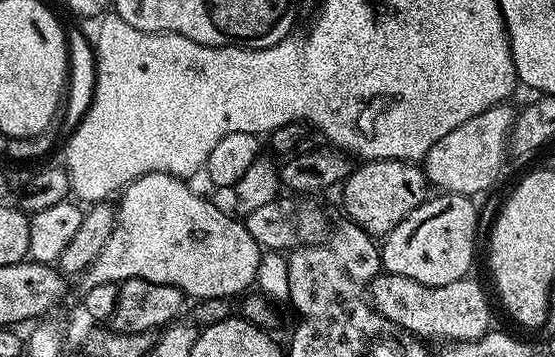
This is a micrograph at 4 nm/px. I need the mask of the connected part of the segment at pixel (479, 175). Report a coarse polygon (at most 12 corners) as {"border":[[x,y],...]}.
{"border":[[493,106],[440,136],[427,183],[479,196],[502,174],[515,107]]}

